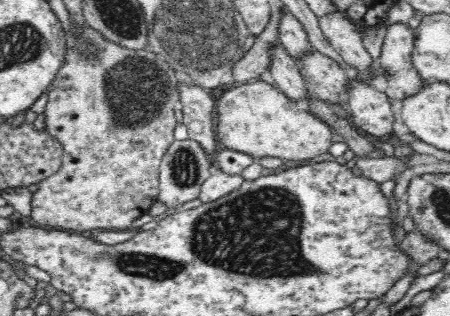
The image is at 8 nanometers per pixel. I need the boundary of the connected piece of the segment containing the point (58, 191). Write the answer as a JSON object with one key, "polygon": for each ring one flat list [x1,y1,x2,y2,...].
{"polygon":[[70,16,70,28,69,37,76,37,84,39,91,45,89,52,80,52,76,48,68,48,67,55,65,55,64,65,58,70,57,76,53,81,53,84,48,93,48,102,44,111,44,130,47,131,47,135,55,137,55,140,59,141,63,145,63,156,61,156,60,169,44,178,38,183,38,191,32,194,32,211,30,217,41,224,42,227,59,229,62,231,72,231,75,233,85,232,85,230,99,231,99,230,126,230,131,227,131,222,139,216,147,213,149,207,156,201,157,194,159,194,159,179,160,179,160,162,165,152,171,143,175,140,173,137,173,130,177,125,175,119,175,106,179,104,180,90,179,78,175,74,176,66,172,66,169,63,168,58,163,58,152,51,152,48,147,44,143,49,133,50,125,46,119,46,109,39,105,39,98,30,95,30,93,26,83,23,75,23,73,16]]}

